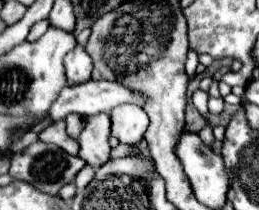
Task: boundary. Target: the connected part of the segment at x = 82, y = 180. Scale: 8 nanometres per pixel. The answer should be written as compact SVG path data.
M86 165L75 178L75 184L78 190L86 188L86 186L93 180L95 176L95 169L90 165Z

